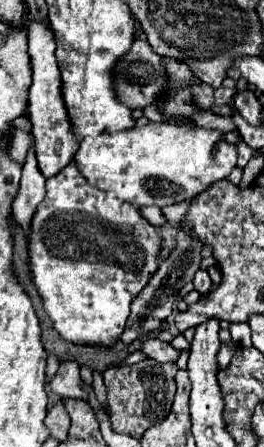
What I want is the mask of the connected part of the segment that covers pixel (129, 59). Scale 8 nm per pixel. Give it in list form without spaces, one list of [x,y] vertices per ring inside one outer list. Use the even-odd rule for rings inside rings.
[[[137,38],[131,50],[115,64],[113,78],[119,100],[131,110],[153,104],[153,100],[161,96],[165,80],[169,80],[161,58],[141,38]]]

